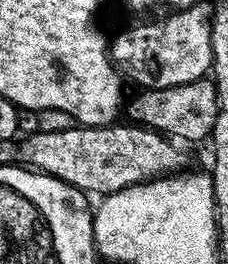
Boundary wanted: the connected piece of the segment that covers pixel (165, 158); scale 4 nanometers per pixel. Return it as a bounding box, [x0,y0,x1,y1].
[19,123,184,195]

